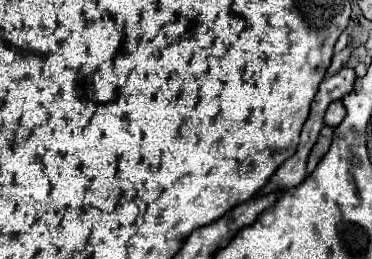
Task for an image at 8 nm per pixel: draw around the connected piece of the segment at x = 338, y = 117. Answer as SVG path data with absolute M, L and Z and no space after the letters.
M333 101L329 107L327 107L327 113L325 113L325 125L329 127L335 127L343 121L345 117L345 107L341 101Z

